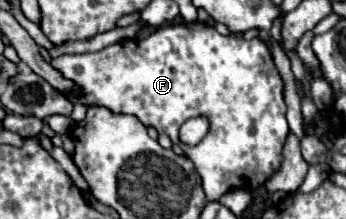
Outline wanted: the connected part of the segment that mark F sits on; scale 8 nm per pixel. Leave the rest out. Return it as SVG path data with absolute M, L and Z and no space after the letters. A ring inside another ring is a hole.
M202 22L170 24L158 28L142 40L122 40L106 46L100 52L64 54L52 58L52 66L84 88L84 96L80 96L80 100L68 96L72 102L82 102L86 106L104 106L112 112L132 114L144 126L152 126L160 134L170 136L170 140L178 144L194 162L202 178L202 188L208 202L218 200L222 194L236 188L254 190L264 184L280 166L282 146L288 136L284 80L272 60L272 54L268 52L268 46L258 38L246 40L236 38L234 34L222 36L216 28ZM196 116L208 118L210 130L200 144L186 146L178 140L178 128L186 120Z

